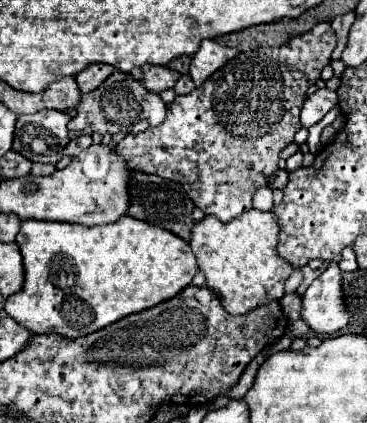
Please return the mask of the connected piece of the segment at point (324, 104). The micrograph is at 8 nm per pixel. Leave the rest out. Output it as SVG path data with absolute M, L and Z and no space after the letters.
M321 88L315 94L307 96L303 108L301 108L301 124L305 128L311 128L317 124L333 106L337 104L337 92Z

